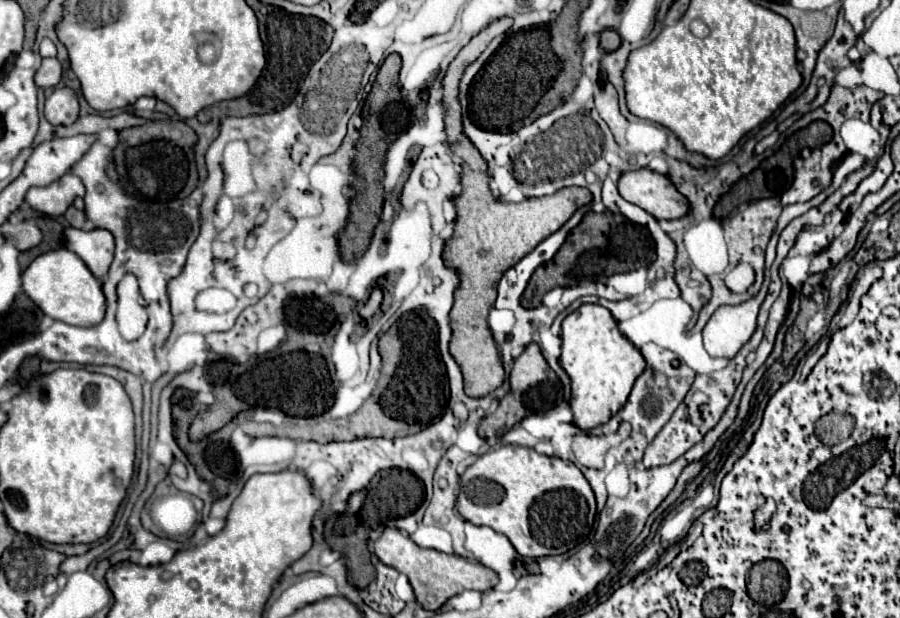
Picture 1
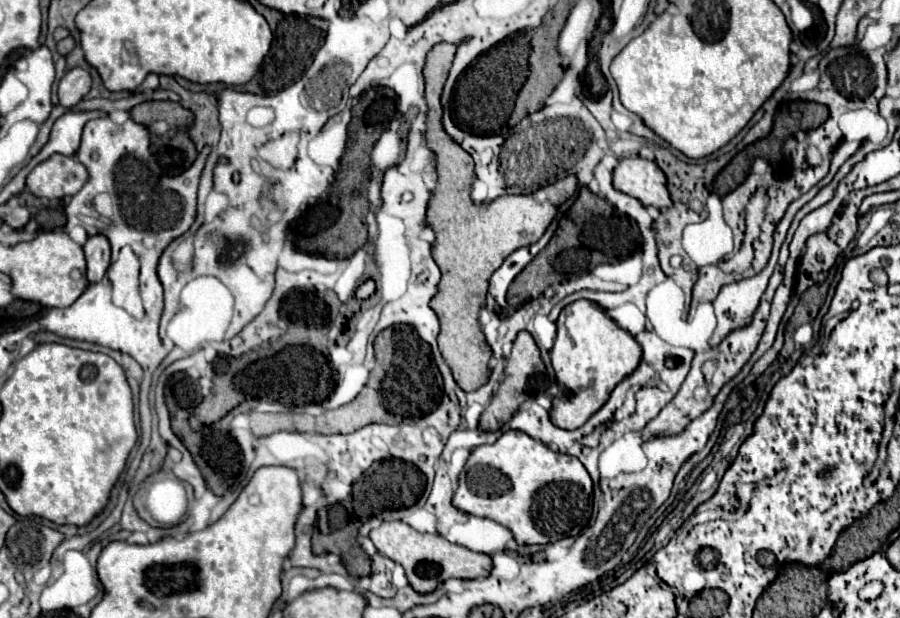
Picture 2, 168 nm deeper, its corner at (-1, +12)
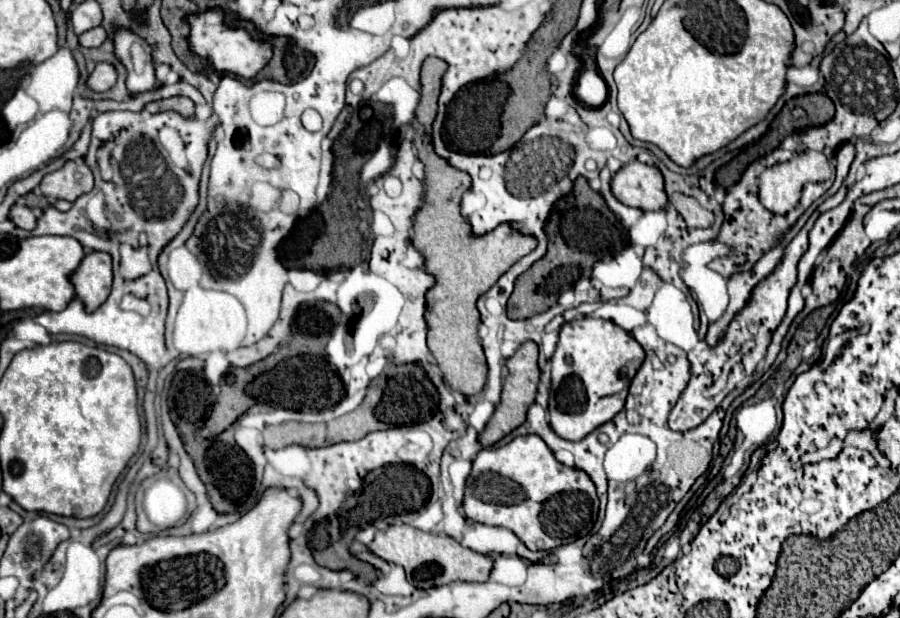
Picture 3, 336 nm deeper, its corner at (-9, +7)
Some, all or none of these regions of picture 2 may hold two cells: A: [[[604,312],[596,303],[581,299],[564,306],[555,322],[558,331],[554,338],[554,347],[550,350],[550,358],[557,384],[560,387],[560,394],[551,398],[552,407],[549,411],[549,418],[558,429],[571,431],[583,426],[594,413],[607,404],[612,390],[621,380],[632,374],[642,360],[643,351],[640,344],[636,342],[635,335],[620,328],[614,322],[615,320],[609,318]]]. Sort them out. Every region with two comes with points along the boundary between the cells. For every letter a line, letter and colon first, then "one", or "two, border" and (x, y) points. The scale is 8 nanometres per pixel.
A: one

